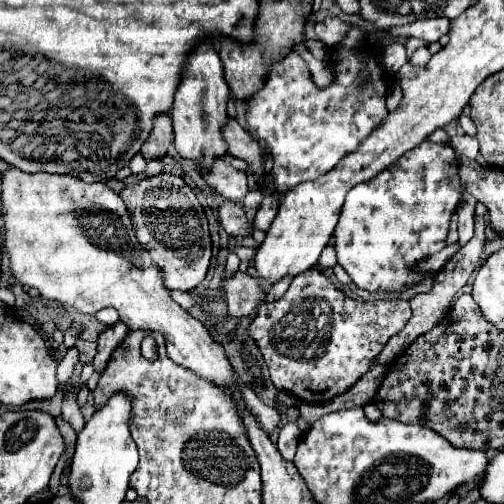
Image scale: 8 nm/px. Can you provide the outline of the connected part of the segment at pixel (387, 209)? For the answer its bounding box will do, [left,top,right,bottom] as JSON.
[334,144,462,292]

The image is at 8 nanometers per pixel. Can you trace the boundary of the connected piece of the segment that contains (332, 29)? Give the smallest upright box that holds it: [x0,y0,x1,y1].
[314,16,350,46]

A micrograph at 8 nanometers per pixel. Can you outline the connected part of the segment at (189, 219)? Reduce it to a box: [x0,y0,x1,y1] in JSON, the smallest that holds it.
[122,174,212,290]

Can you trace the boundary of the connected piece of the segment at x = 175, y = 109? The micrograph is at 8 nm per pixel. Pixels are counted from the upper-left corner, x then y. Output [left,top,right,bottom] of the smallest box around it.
[172,42,230,170]

